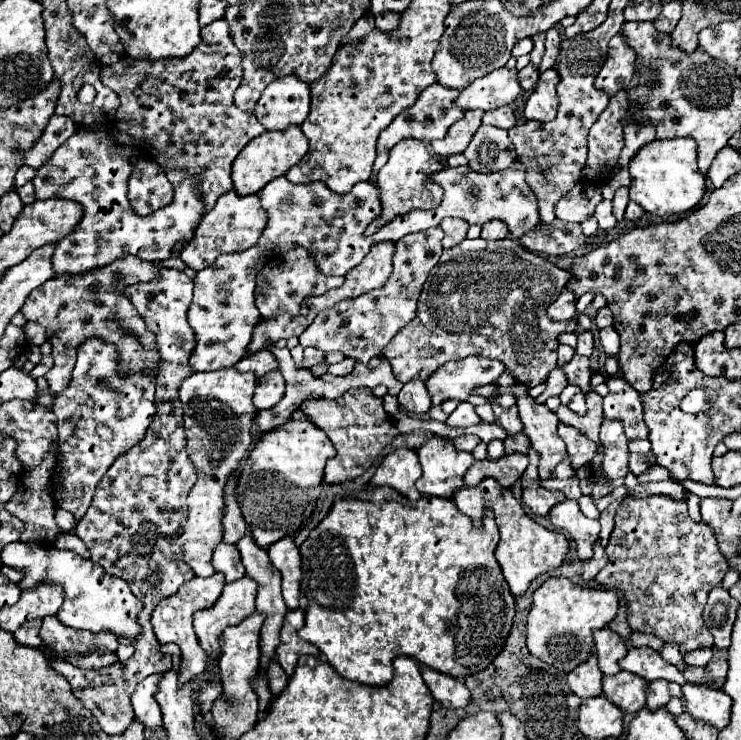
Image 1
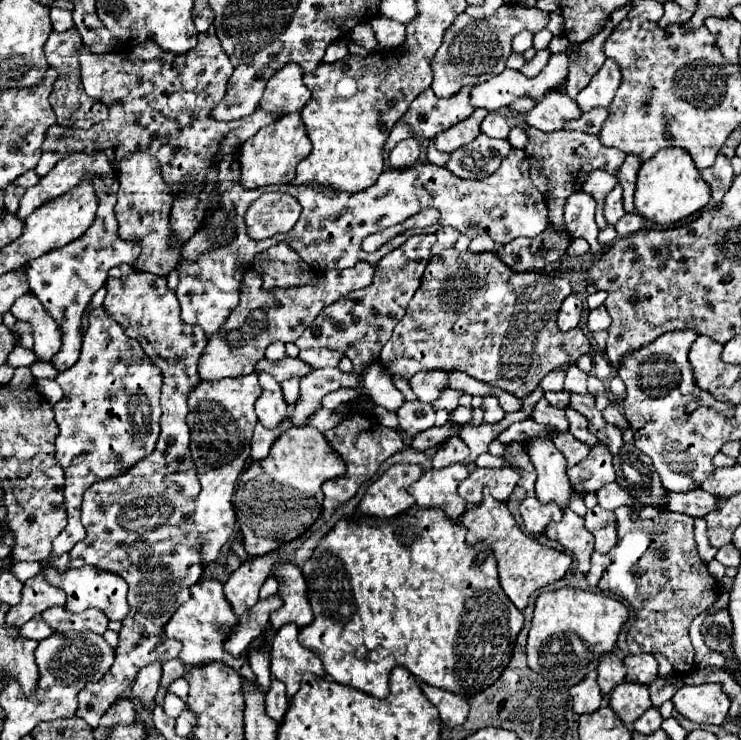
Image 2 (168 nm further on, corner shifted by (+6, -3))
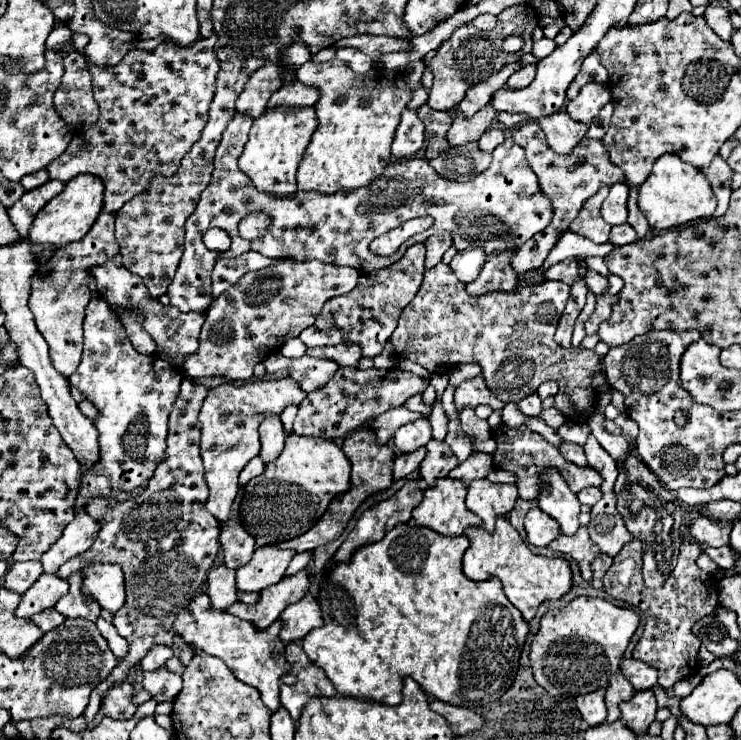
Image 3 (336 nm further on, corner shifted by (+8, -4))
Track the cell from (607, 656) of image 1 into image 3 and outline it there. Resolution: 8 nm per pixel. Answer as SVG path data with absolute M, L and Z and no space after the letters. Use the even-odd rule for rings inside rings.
M616 672L612 678L610 678L610 684L606 688L606 708L608 708L608 716L606 716L606 722L614 722L620 718L620 710L618 710L618 704L622 700L630 700L630 696L634 694L634 688L630 686L630 682L622 676L622 672Z

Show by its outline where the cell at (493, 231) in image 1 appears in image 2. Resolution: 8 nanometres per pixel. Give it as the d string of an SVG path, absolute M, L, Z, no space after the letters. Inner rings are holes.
M480 235L476 239L472 239L468 251L470 253L486 253L486 251L494 251L496 245L492 243L492 239L488 239L488 235Z

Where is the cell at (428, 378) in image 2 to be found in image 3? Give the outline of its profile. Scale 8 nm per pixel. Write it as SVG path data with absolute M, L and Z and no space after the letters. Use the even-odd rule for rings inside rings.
M338 368L330 378L326 388L318 388L318 392L306 394L306 400L298 406L298 414L294 420L294 432L300 436L316 436L326 440L344 438L346 432L360 428L370 418L378 414L402 406L410 396L420 394L426 386L426 378L416 376L412 372L400 370L358 370L358 368Z

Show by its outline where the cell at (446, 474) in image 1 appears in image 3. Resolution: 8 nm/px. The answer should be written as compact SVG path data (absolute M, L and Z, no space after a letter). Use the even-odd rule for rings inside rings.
M438 480L434 488L424 490L424 498L414 508L412 518L418 526L428 526L444 536L460 536L464 528L482 524L482 520L466 508L464 496L466 486L462 480Z

